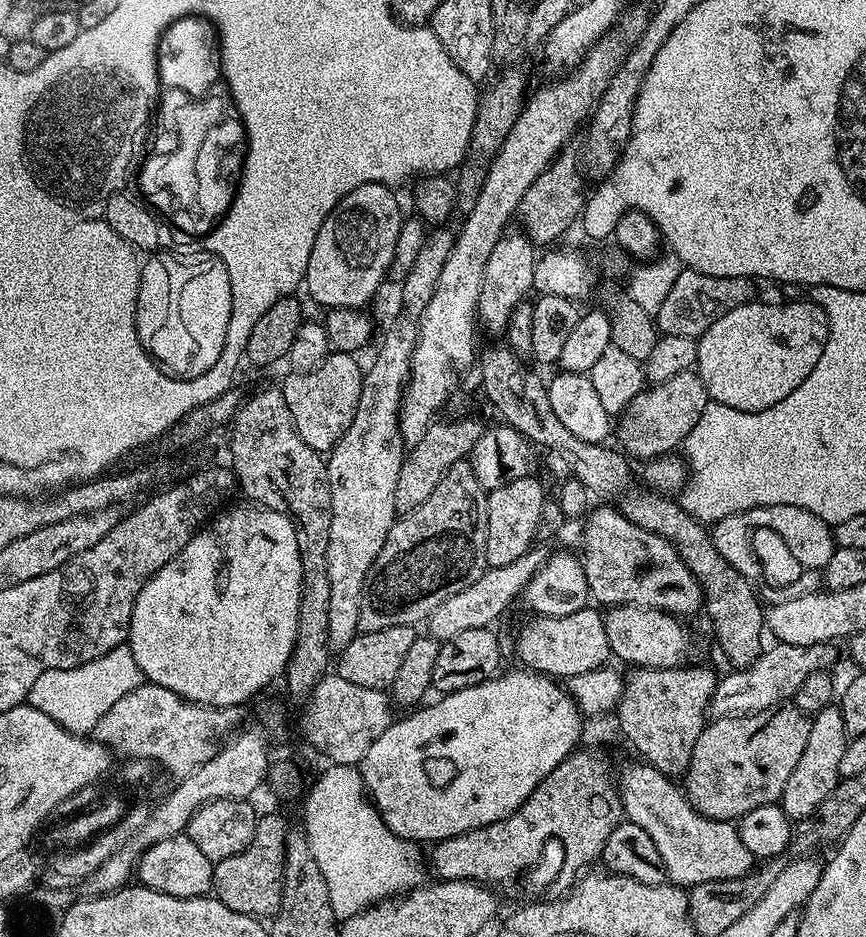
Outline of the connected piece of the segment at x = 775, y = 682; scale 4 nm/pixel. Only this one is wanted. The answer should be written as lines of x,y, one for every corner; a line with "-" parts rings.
779,642
773,645
773,648
765,647
749,668
737,668
729,671
729,676
721,675
717,679
710,705
713,717
751,716
753,712
764,712
791,701
798,686
802,686
810,674
831,669
836,660
837,645
832,642
805,648

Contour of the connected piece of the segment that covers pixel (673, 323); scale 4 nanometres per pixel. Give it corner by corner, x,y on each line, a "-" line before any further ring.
685,268
684,272
675,279
670,294
664,299
654,319
657,329
663,335
682,334
698,338
722,314
730,314
730,310
738,310
738,306
751,304
757,299
756,288
747,276
711,276

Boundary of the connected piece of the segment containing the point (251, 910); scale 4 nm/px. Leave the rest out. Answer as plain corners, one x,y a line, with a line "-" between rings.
272,812
269,816
261,815
256,821
254,838
250,838
250,846
246,846
244,852
234,854
234,858
215,861
212,870
212,892
216,899
230,906
230,910
238,914
257,918
275,916
282,902
286,838
289,831
290,825
278,813

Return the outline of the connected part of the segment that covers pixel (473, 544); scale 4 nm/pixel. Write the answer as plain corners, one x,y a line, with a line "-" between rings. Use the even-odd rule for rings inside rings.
471,459
454,462
446,470
442,482
434,486
434,494
422,502
413,512
401,515
393,524
390,534
386,534
386,542
382,550
378,550
378,558
370,566
364,576
362,590
362,606
358,610
358,626
360,632
386,630
386,626
413,626
427,621
434,609
446,602
453,594
466,590
466,586
474,586
478,578
488,571
486,562
486,506
488,493
474,478

